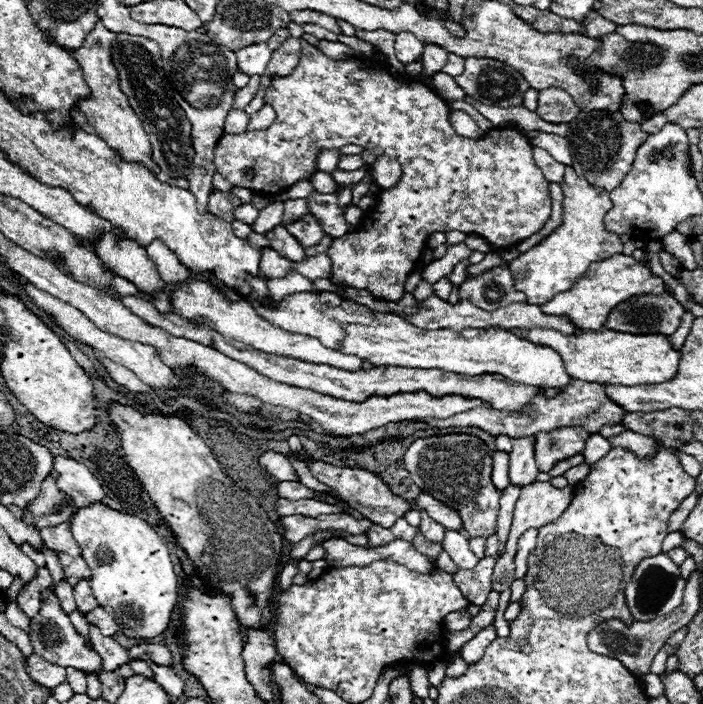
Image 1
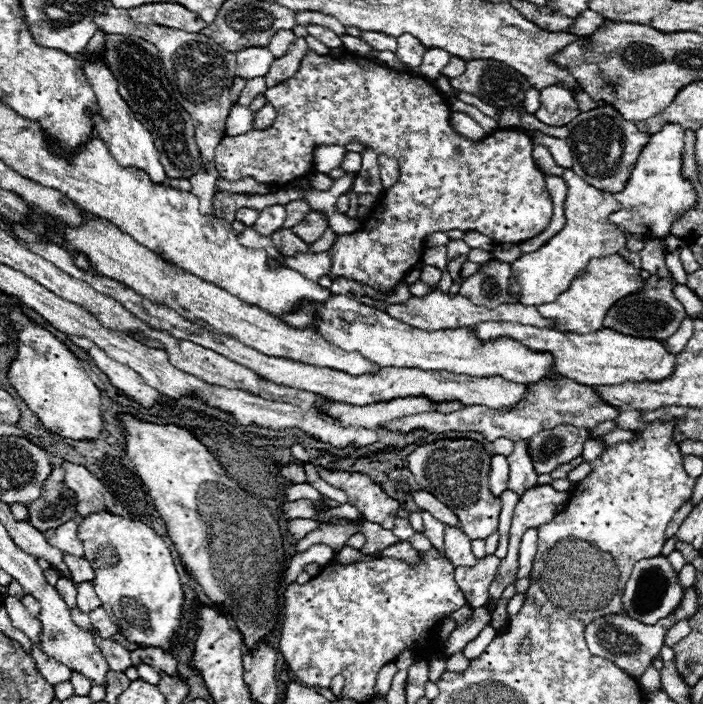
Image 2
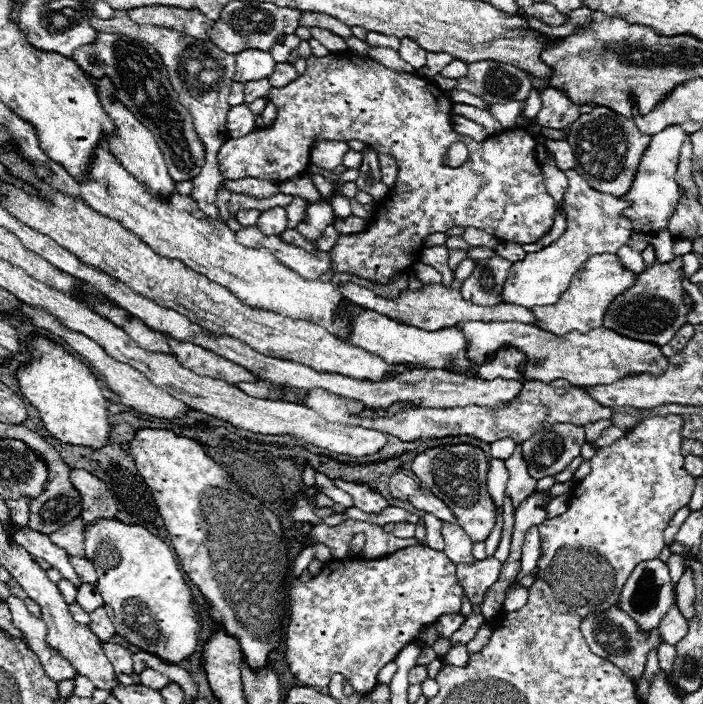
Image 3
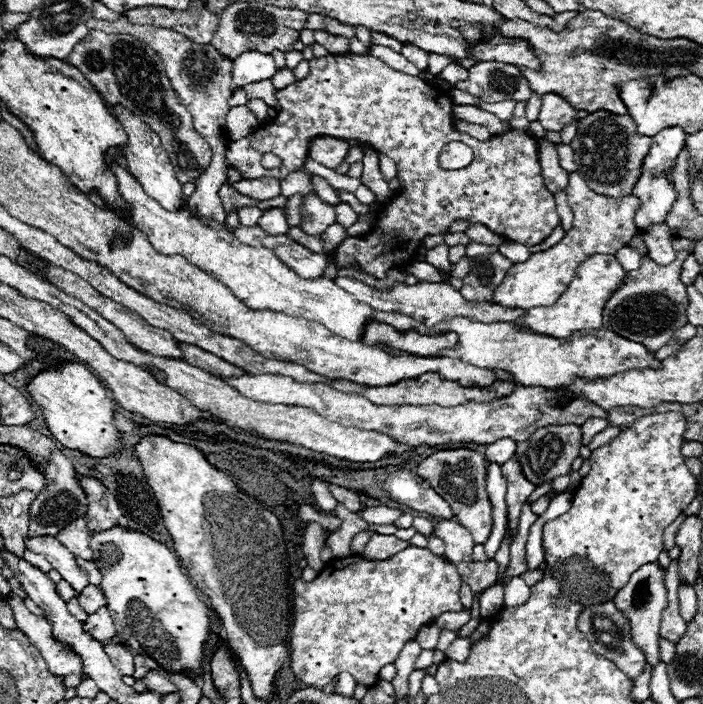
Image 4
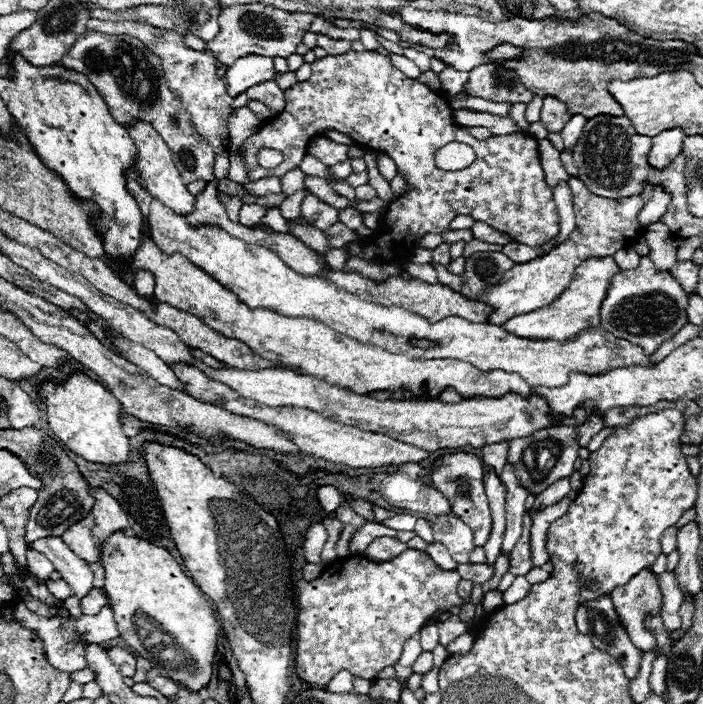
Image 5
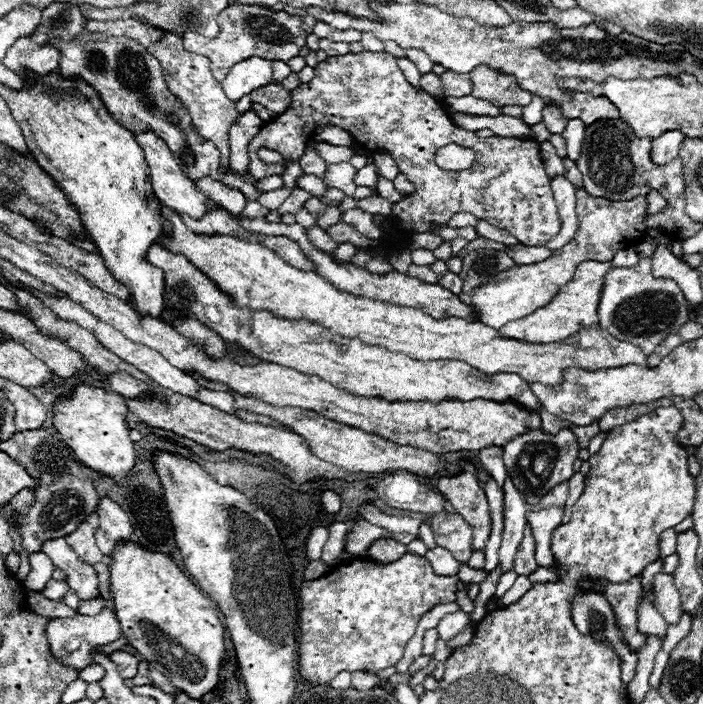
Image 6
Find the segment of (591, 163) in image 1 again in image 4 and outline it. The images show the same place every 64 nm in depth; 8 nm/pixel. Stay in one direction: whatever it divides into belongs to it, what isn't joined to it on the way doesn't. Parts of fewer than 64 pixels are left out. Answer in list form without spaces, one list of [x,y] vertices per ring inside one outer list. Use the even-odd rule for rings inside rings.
[[[608,110],[588,114],[578,122],[578,132],[570,142],[578,174],[586,180],[590,190],[606,196],[628,196],[642,172],[642,160],[650,148],[650,136],[636,132],[630,116],[618,116]]]

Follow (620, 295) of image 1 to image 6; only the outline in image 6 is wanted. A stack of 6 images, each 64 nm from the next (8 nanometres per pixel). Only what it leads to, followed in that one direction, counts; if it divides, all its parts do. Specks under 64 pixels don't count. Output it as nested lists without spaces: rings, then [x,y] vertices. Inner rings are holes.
[[[592,260],[582,262],[576,268],[572,282],[568,282],[568,286],[564,286],[564,290],[560,290],[560,294],[556,294],[556,298],[552,298],[548,306],[542,306],[540,310],[534,310],[532,314],[524,318],[504,324],[500,328],[500,334],[506,338],[512,336],[516,340],[546,344],[546,342],[564,340],[582,328],[598,324],[598,304],[600,304],[600,296],[604,288],[604,276],[608,270],[612,270],[612,262],[592,262]]]

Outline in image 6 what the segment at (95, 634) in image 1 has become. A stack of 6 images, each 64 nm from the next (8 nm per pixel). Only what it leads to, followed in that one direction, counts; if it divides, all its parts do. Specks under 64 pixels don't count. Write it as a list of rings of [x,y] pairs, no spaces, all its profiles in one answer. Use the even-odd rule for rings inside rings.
[[[116,650],[116,652],[110,654],[110,660],[118,666],[122,678],[134,678],[136,676],[136,672],[138,672],[138,660],[132,654]]]

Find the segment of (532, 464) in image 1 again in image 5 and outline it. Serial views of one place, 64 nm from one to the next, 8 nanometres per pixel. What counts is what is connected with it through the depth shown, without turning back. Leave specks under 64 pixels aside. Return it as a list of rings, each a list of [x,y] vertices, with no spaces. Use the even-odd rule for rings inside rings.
[[[506,464],[502,474],[500,474],[504,486],[506,486],[506,534],[504,534],[504,542],[502,542],[502,550],[510,554],[512,546],[516,544],[516,540],[522,534],[522,516],[524,516],[524,502],[528,498],[528,490],[520,486],[520,482],[516,480],[514,468],[512,464]]]

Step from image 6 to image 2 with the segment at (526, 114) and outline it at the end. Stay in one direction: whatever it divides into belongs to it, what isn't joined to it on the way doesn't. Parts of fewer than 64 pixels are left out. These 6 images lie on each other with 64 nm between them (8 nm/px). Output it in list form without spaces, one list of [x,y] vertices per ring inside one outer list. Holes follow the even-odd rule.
[[[530,88],[528,94],[526,94],[526,98],[524,98],[524,102],[522,102],[522,106],[524,106],[530,114],[534,114],[534,112],[540,108],[540,94],[538,94],[538,90]]]

